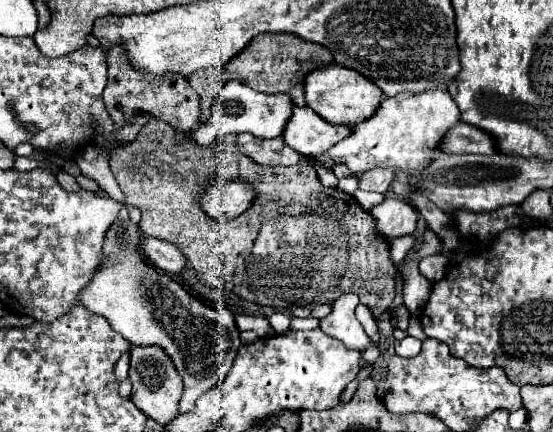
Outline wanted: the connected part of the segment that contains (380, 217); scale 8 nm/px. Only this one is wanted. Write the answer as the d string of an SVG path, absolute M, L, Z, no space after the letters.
M392 193L386 194L384 200L369 212L375 218L377 230L385 238L413 234L417 228L417 220L419 220L417 208L413 208L410 202Z

